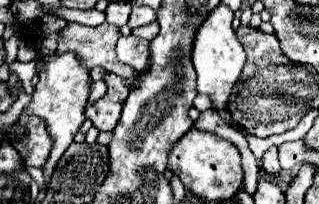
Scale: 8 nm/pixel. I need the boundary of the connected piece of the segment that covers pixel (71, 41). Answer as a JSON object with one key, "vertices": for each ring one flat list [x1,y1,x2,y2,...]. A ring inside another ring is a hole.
{"vertices":[[68,23,60,33,56,53,74,51,76,55,80,55,82,63,88,69,104,67,110,73,128,79,134,77,136,73,132,71,132,67,116,59,114,47,118,39,120,39,120,29,116,25,102,23,98,27,86,27,78,23]]}

